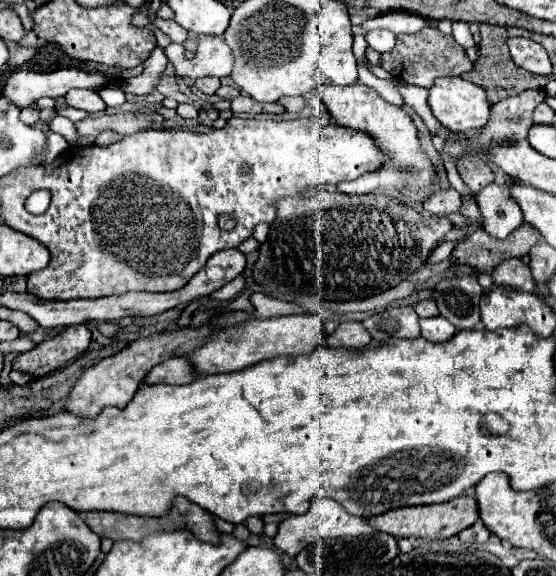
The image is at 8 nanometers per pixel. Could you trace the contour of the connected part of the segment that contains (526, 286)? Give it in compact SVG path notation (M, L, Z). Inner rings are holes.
M504 260L494 272L492 272L494 284L496 286L510 286L510 288L518 288L518 290L526 290L526 292L534 292L536 284L528 266L520 260Z

